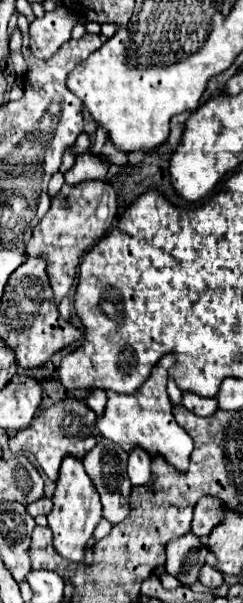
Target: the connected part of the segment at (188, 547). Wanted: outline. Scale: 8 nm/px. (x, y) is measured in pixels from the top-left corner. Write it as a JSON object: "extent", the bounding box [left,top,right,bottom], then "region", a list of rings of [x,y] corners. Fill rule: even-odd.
{"extent":[166,533,208,585],"region":[[[190,533],[180,535],[180,539],[172,539],[166,545],[166,571],[174,575],[180,583],[188,585],[198,579],[200,567],[206,563],[208,549],[200,543],[200,537]]]}

